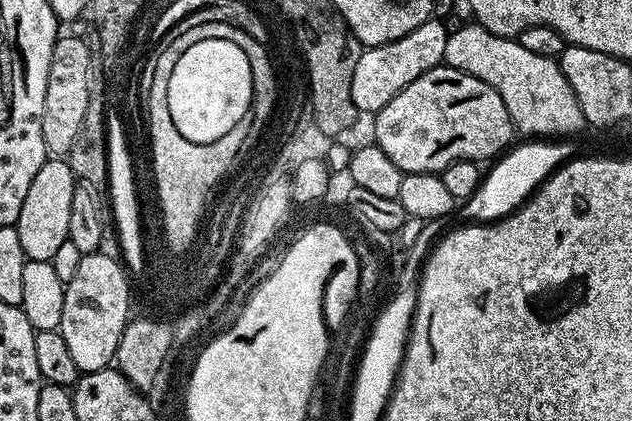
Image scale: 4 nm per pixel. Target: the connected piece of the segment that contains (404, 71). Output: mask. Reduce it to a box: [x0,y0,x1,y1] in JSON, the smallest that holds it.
[353,19,447,115]

